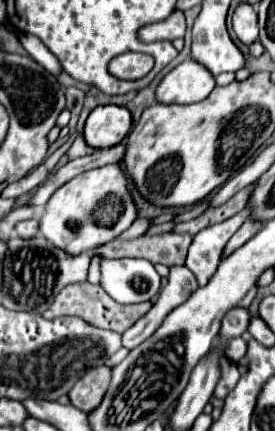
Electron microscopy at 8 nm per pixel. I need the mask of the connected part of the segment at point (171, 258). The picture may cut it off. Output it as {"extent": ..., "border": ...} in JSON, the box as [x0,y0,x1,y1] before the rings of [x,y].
{"extent":[92,233,194,267],"border":[[[158,233],[158,235],[142,235],[138,239],[114,239],[108,245],[100,245],[100,249],[92,251],[94,255],[102,255],[106,259],[120,257],[140,257],[148,259],[152,265],[162,263],[166,267],[182,265],[186,261],[188,247],[194,235],[190,233]]]}

